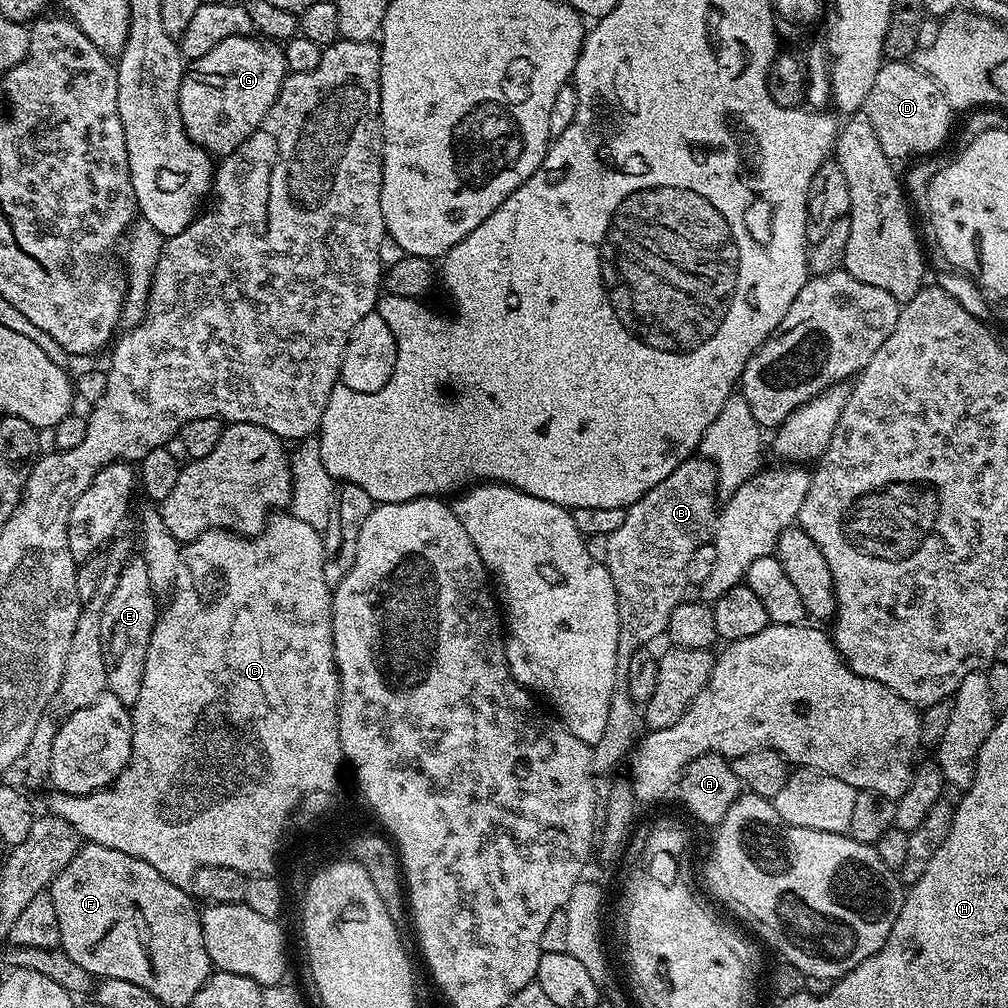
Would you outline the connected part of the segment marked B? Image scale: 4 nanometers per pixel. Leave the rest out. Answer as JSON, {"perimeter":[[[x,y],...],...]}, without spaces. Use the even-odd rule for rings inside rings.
{"perimeter":[[[693,454],[676,467],[670,478],[662,478],[654,490],[650,490],[638,502],[634,502],[624,513],[622,526],[614,530],[604,541],[602,563],[608,568],[610,578],[614,582],[616,601],[618,602],[618,618],[620,633],[618,634],[618,654],[616,655],[616,685],[610,698],[610,714],[606,714],[606,730],[602,730],[602,738],[591,745],[592,759],[597,765],[608,768],[631,753],[637,739],[636,720],[638,724],[638,705],[630,698],[630,690],[626,682],[626,674],[630,671],[630,658],[640,648],[647,648],[668,631],[670,614],[685,599],[684,591],[690,588],[686,578],[686,565],[690,562],[694,550],[698,546],[709,543],[714,535],[716,517],[718,515],[718,489],[716,487],[716,468],[710,460],[699,454]]]}

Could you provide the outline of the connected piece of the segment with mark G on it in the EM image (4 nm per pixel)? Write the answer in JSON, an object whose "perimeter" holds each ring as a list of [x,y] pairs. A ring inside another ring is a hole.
{"perimeter":[[[256,34],[222,38],[222,42],[218,42],[210,54],[202,54],[202,58],[191,61],[180,79],[178,106],[186,134],[213,157],[228,156],[235,148],[242,146],[242,142],[246,142],[246,138],[258,130],[266,114],[270,114],[270,106],[274,106],[278,90],[282,90],[282,82],[288,73],[283,47],[277,41],[265,40]]]}

